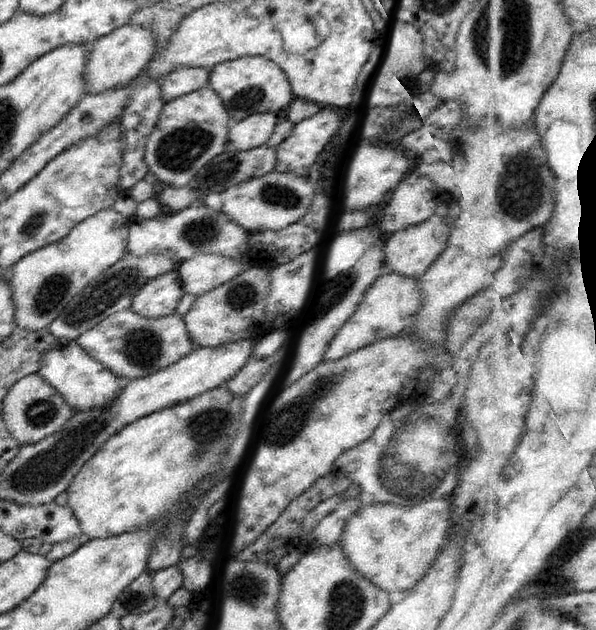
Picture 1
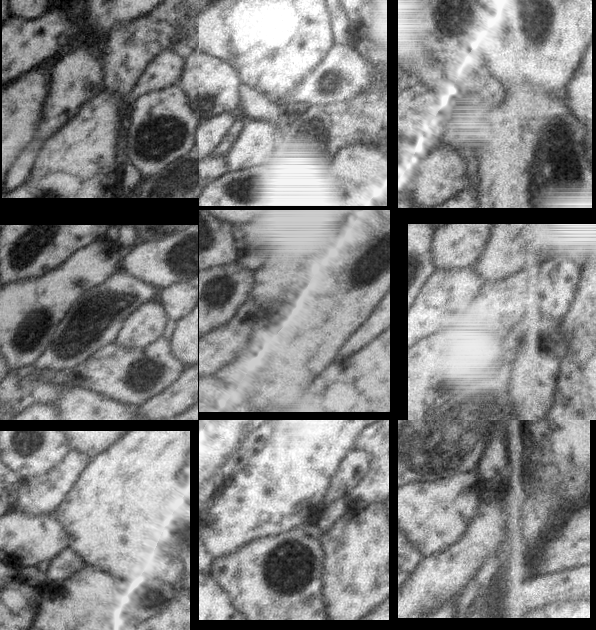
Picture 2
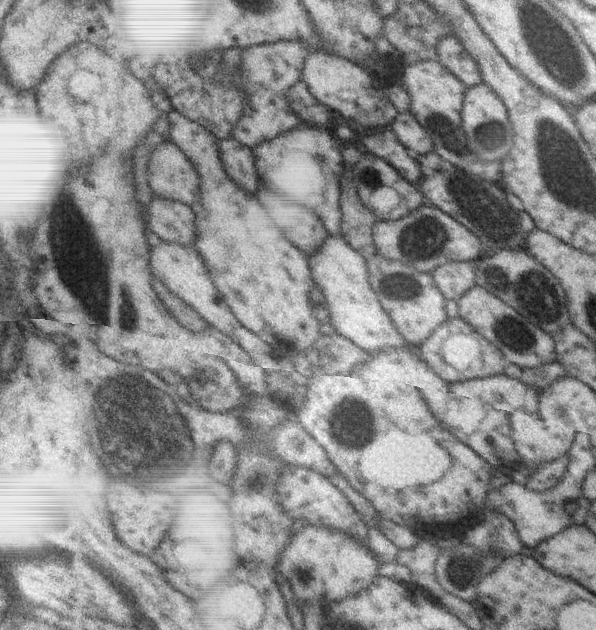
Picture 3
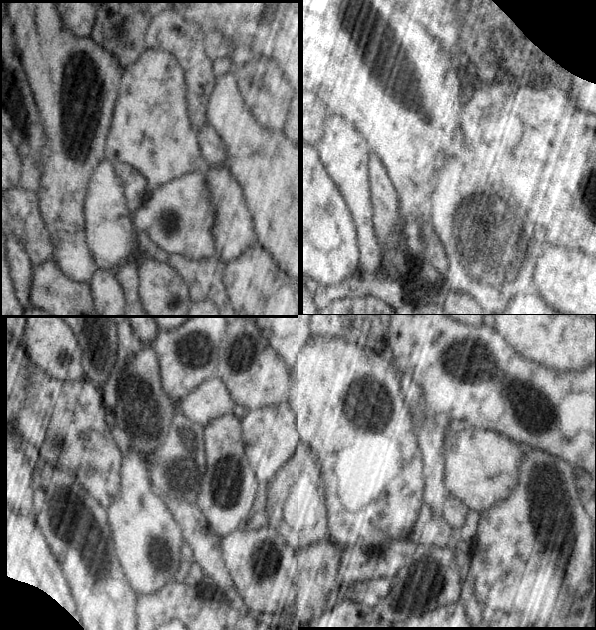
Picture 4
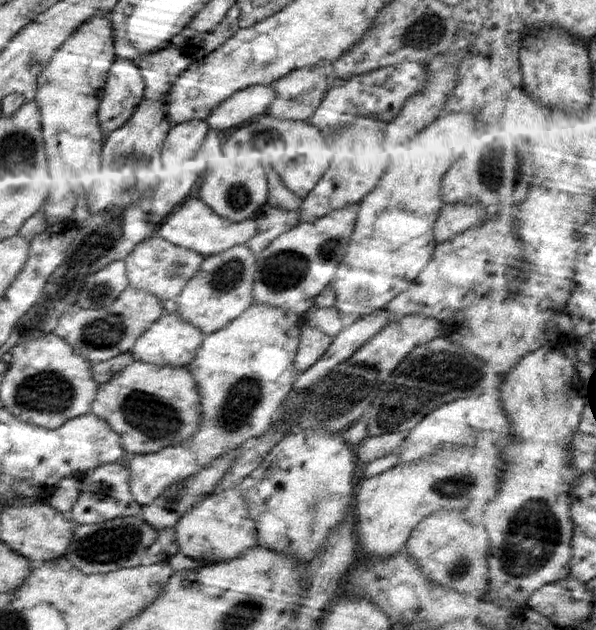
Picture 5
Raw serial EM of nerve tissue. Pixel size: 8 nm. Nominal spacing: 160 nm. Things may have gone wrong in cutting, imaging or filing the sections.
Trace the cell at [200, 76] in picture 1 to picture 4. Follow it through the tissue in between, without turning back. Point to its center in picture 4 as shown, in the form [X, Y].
[22, 268]

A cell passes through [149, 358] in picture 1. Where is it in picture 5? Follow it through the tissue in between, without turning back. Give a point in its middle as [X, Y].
[171, 342]

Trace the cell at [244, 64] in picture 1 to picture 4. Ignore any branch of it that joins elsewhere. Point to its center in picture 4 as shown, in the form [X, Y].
[72, 303]

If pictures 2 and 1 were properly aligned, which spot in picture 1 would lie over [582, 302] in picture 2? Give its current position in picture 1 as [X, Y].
[535, 285]

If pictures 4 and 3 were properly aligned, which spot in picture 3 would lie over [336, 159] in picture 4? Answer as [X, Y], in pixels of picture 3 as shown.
[185, 258]

